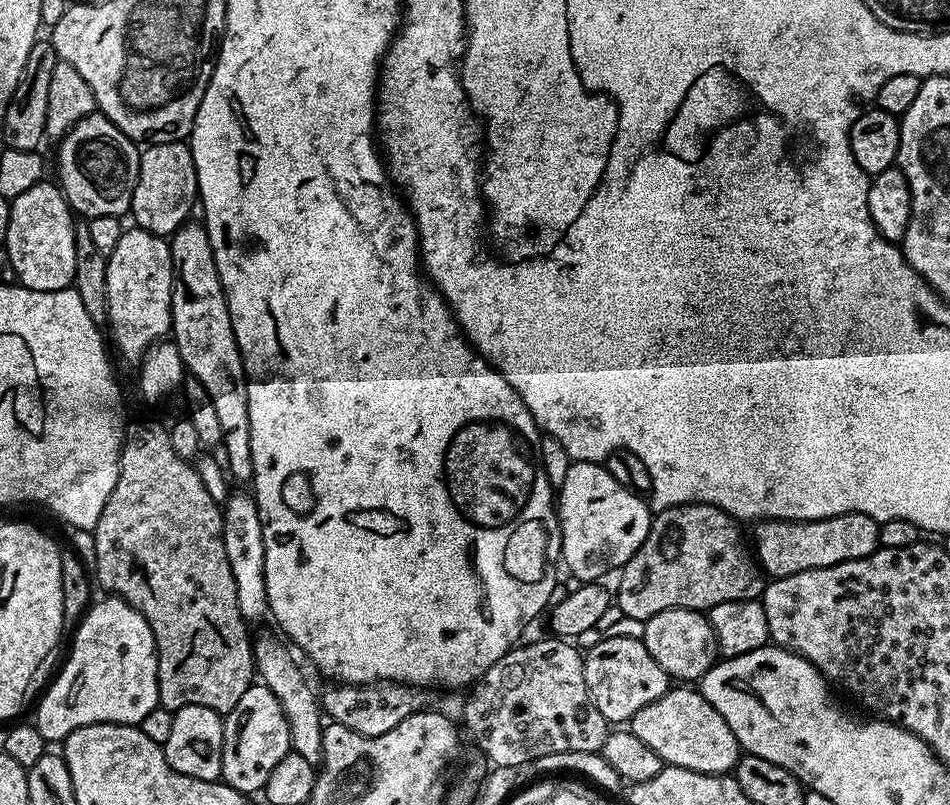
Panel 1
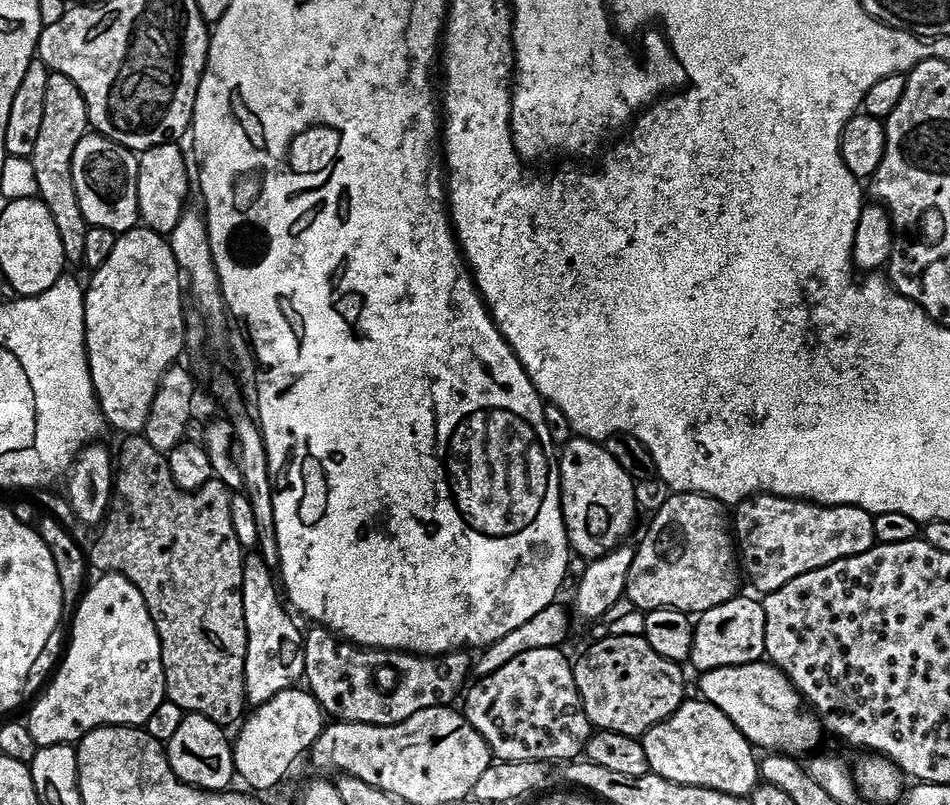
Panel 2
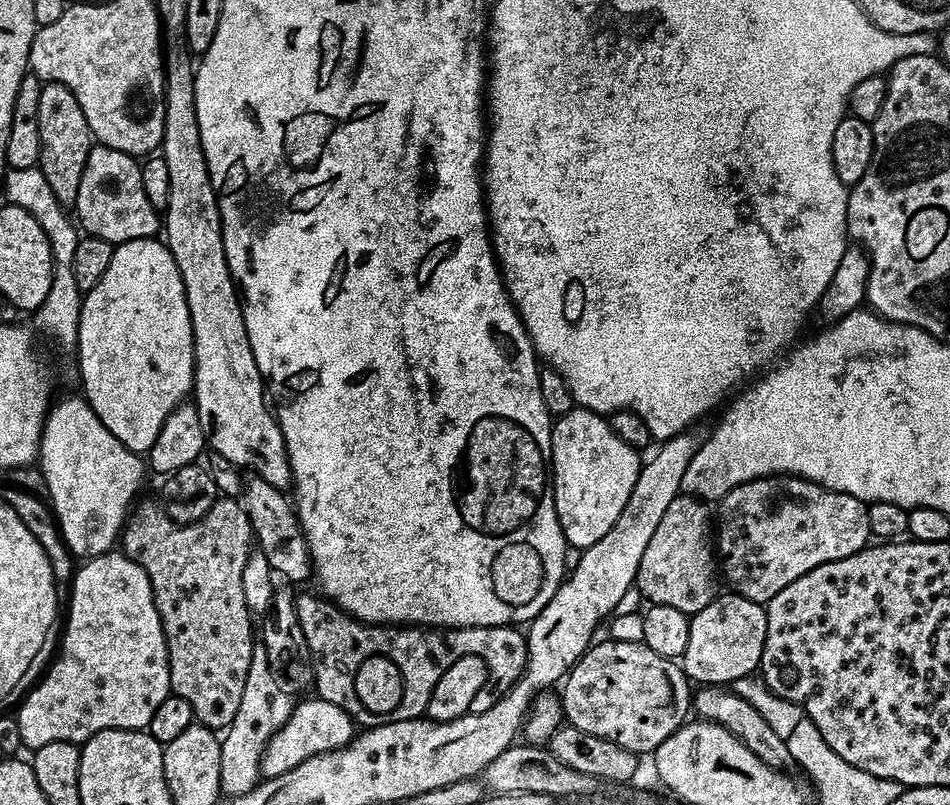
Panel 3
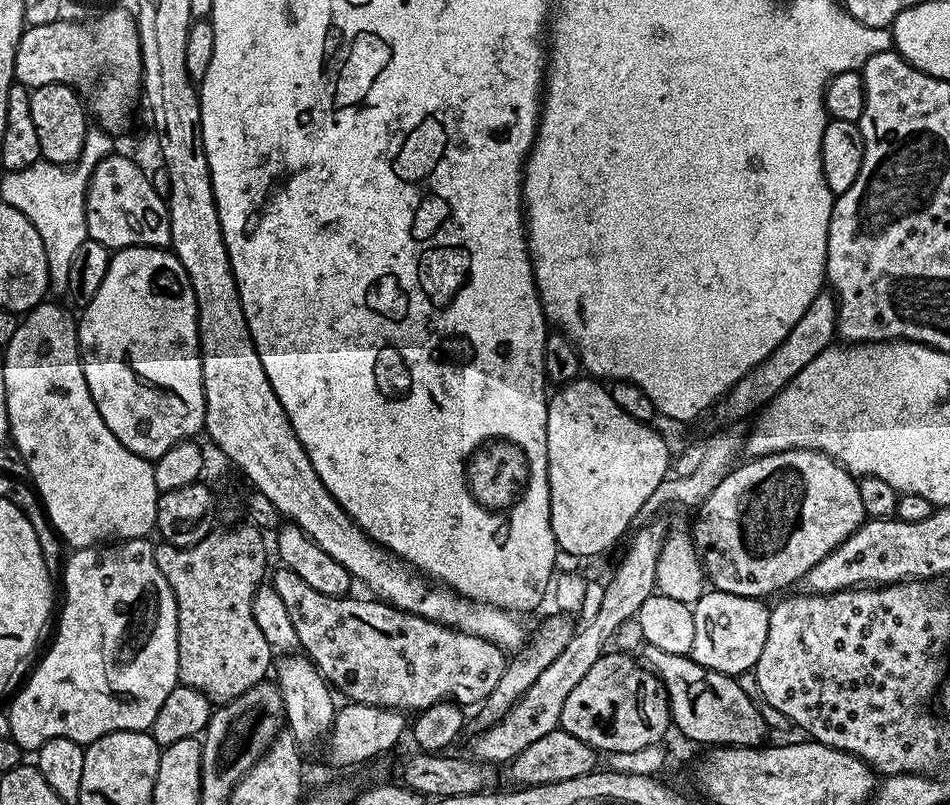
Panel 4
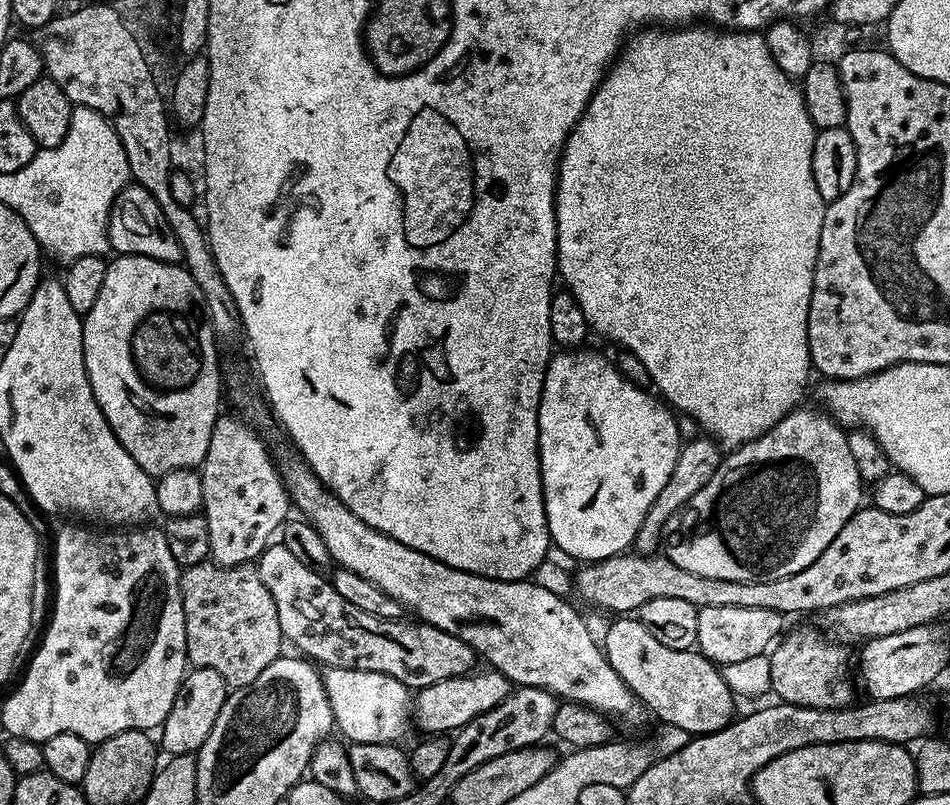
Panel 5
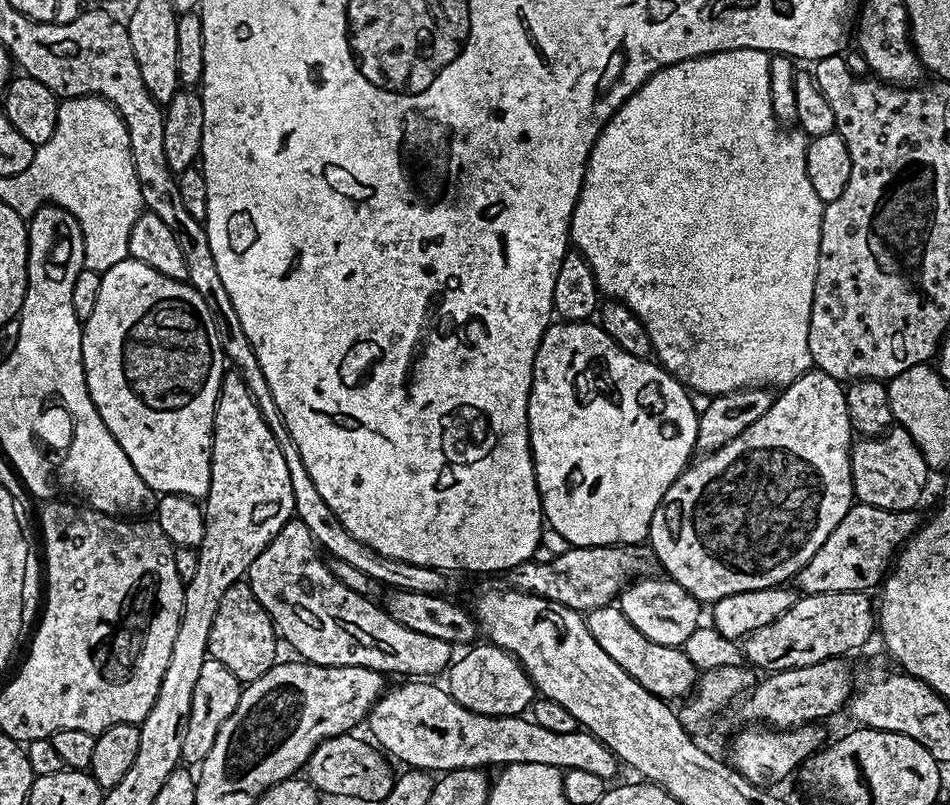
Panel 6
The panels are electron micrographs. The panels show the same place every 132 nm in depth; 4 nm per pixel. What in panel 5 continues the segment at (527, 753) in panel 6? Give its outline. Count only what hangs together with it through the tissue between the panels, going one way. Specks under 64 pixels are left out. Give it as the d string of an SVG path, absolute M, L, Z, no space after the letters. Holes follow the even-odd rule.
M325 667L322 679L335 727L345 736L340 735L345 741L352 744L401 743L414 716L414 696L398 678L357 668Z

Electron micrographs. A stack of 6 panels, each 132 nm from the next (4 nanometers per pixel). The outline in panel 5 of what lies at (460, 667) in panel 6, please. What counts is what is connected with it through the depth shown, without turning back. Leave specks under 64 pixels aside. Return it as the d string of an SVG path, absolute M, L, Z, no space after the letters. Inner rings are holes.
M476 670L458 678L446 678L442 682L434 682L430 686L419 689L414 696L415 727L417 724L424 734L452 734L474 718L478 718L478 714L486 714L486 710L494 710L498 702L508 697L510 682L501 672L480 671Z

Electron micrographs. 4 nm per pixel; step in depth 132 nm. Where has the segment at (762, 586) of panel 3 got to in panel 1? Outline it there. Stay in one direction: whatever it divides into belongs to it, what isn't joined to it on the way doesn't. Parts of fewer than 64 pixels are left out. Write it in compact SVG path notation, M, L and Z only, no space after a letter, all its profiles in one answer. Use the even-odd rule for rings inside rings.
M857 512L815 522L768 522L761 528L764 529L760 532L755 555L759 567L772 578L805 572L811 568L828 568L843 560L862 560L878 548L877 521Z

